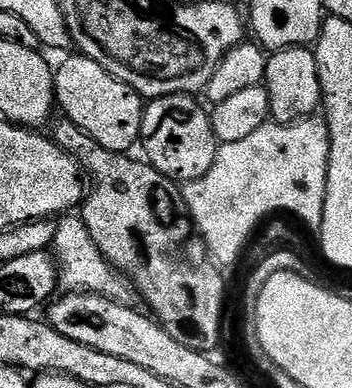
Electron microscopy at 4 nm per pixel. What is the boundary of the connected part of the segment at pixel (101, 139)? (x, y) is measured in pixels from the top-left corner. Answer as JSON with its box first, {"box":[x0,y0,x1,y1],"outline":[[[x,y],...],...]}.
{"box":[53,54,145,153],"outline":[[[72,54],[61,65],[56,65],[53,78],[55,104],[63,111],[64,119],[75,122],[99,146],[112,152],[132,153],[141,139],[141,123],[145,104],[140,92],[136,92],[127,82],[115,78],[99,62],[80,54]]]}

